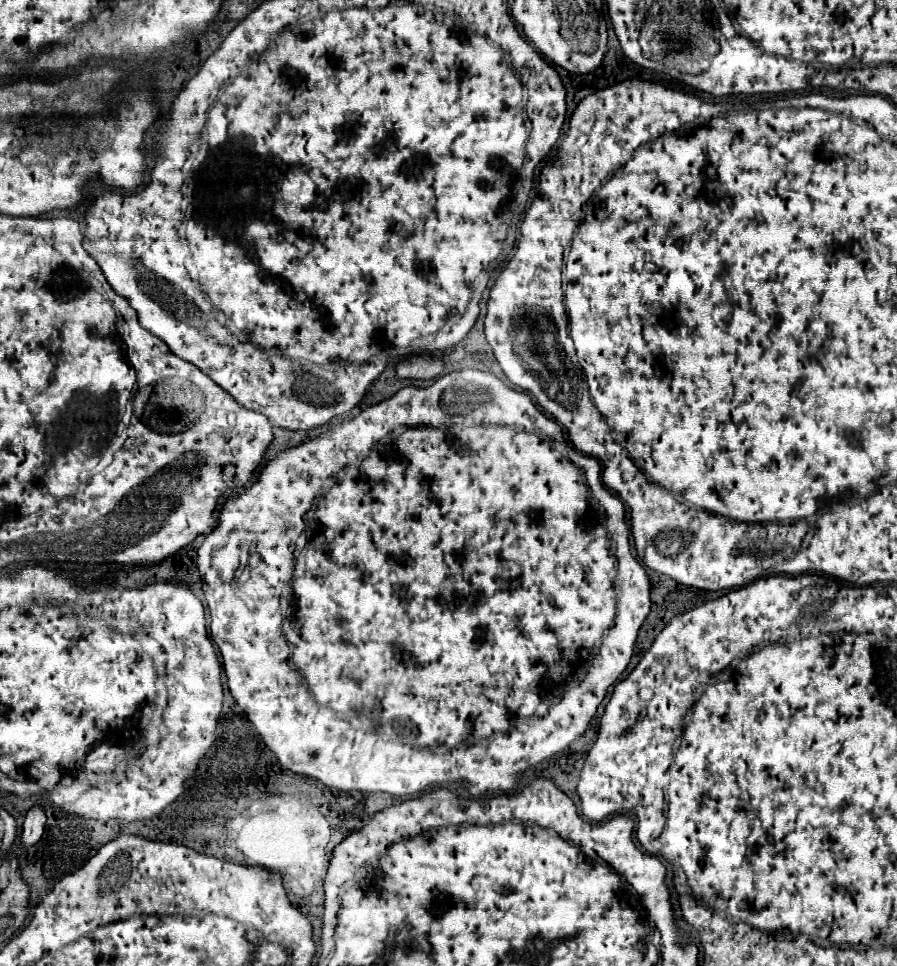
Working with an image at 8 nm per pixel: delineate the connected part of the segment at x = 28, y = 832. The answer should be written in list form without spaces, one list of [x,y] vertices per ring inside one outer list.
[[[36,804],[28,810],[26,820],[22,824],[22,844],[24,846],[32,846],[40,840],[42,832],[44,832],[44,824],[46,824],[46,812],[44,806]]]

